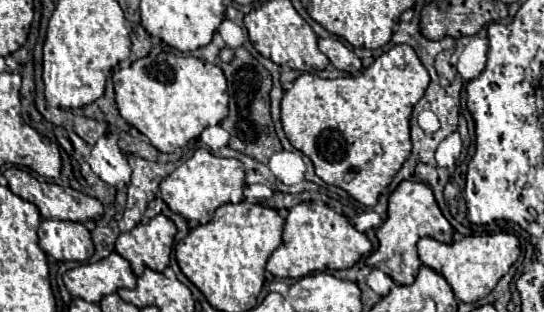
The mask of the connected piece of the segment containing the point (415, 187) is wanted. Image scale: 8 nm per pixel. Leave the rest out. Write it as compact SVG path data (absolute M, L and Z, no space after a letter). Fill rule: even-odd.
M402 180L388 198L388 218L376 230L376 238L380 242L380 246L376 252L372 252L366 258L366 264L380 268L396 284L412 284L416 278L416 272L418 272L416 242L422 236L430 236L430 238L450 244L454 238L454 230L452 230L450 222L444 218L444 214L440 212L436 198L426 184L414 182L414 180ZM392 258L398 258L398 266L390 264Z

